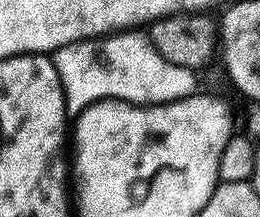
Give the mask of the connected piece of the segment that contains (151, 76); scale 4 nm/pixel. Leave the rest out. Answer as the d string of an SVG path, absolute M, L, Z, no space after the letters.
M128 29L106 37L70 43L54 52L55 68L61 77L68 116L78 116L90 103L98 103L100 99L122 99L125 103L150 105L172 103L174 99L196 94L196 72L188 67L173 65L173 61L165 61L165 57L161 57L161 53L151 44L150 38L139 34L143 33Z

